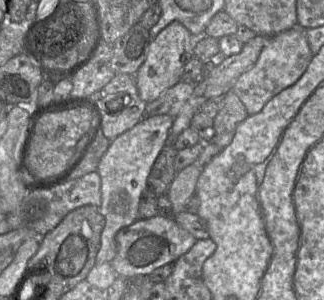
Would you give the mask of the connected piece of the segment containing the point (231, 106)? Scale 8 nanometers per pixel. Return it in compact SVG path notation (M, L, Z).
M233 91L227 93L222 98L221 108L214 119L214 136L209 142L225 148L232 142L239 124L248 116L239 97Z

